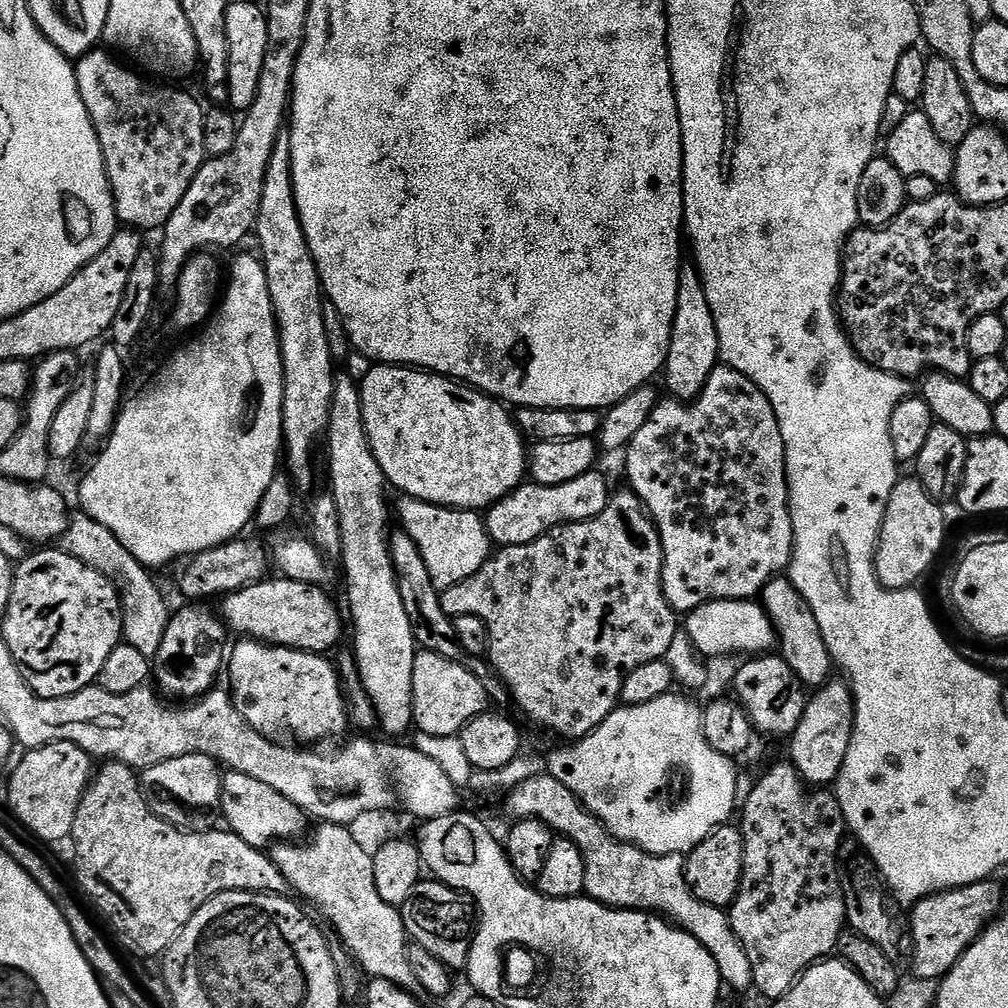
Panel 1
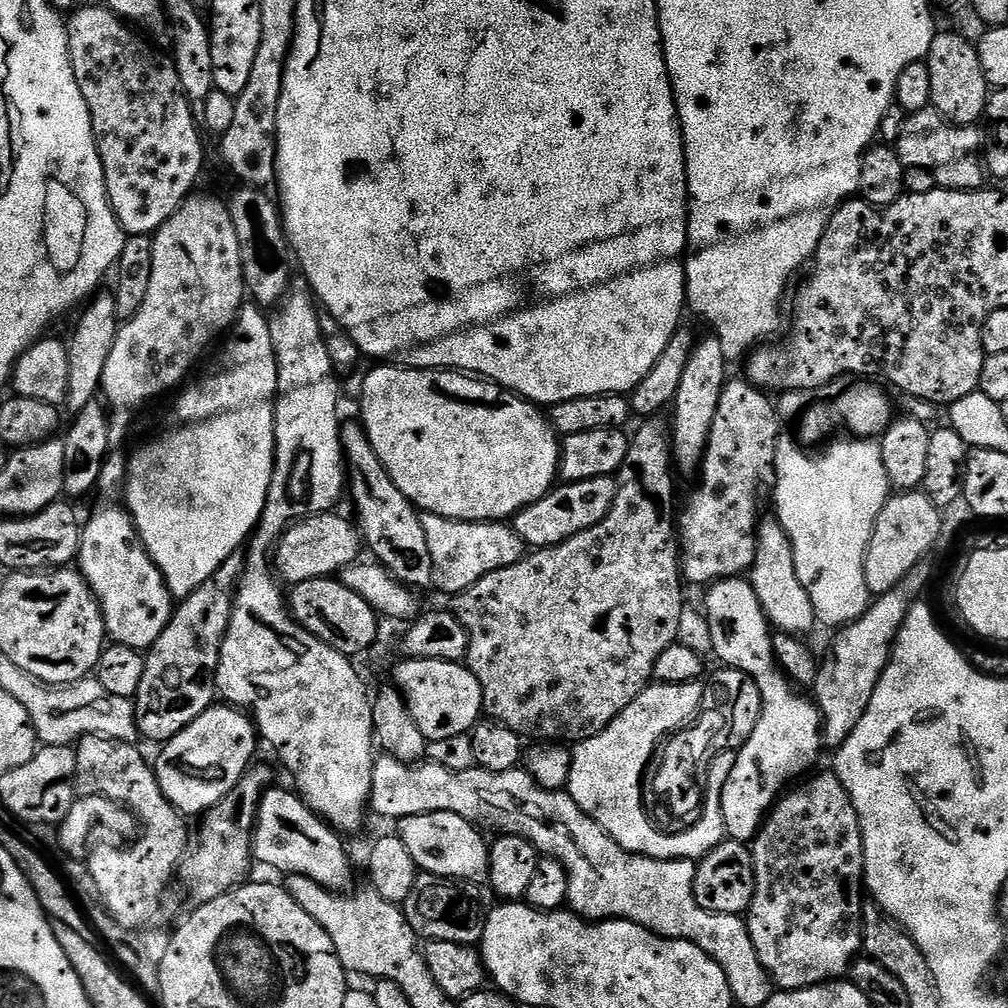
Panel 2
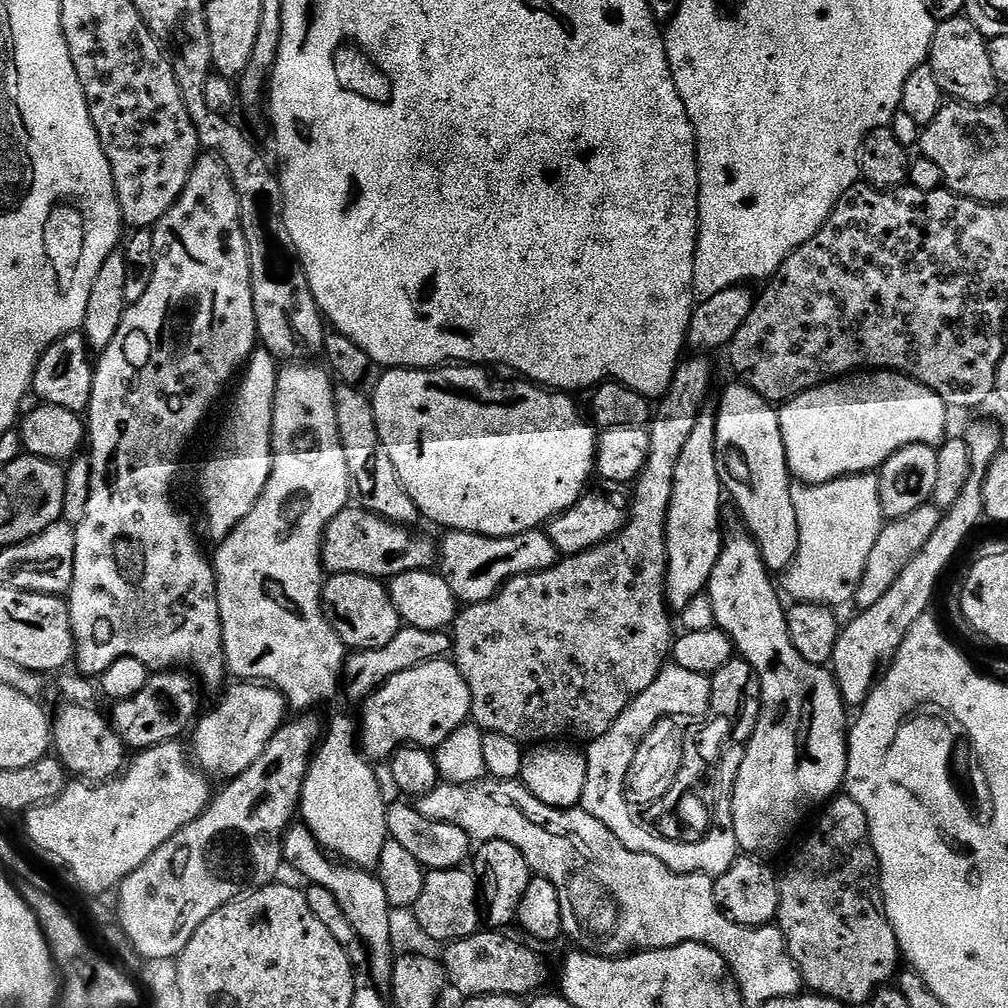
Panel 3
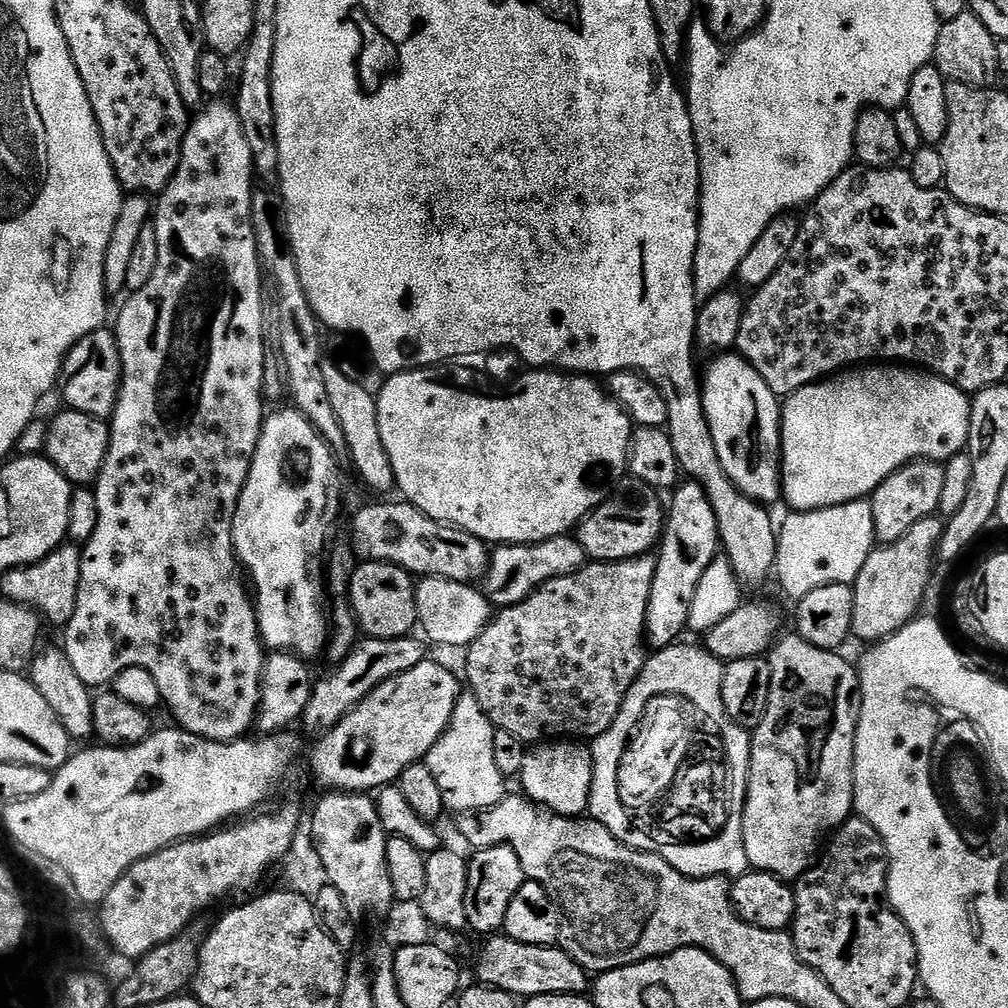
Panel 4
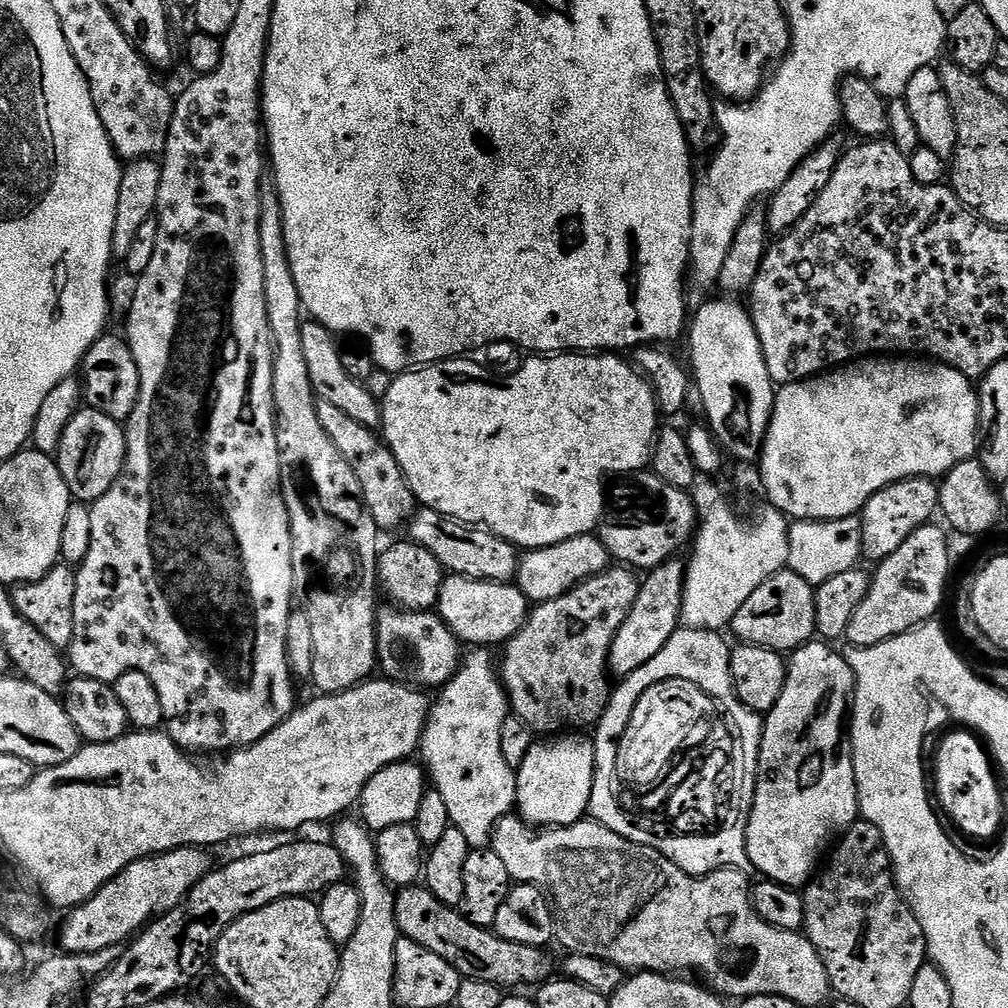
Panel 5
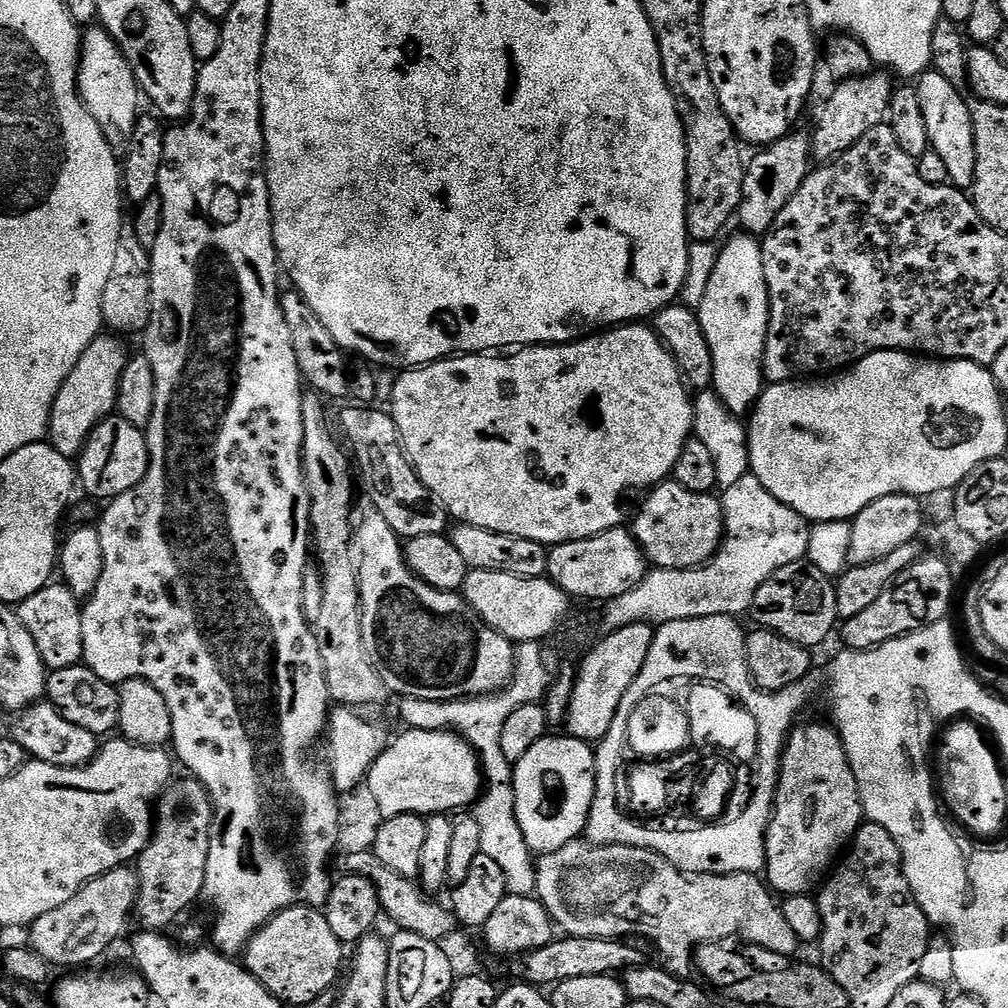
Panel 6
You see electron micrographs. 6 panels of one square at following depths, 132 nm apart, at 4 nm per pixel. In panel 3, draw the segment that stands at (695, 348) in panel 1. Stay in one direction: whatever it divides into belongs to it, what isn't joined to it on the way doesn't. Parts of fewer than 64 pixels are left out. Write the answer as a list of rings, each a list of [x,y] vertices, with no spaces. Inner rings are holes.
[[[704,410],[694,422],[690,438],[686,438],[686,448],[674,470],[674,494],[670,494],[666,522],[668,573],[664,593],[673,613],[684,612],[694,598],[705,595],[722,547],[720,496],[724,495],[716,461],[716,413]]]

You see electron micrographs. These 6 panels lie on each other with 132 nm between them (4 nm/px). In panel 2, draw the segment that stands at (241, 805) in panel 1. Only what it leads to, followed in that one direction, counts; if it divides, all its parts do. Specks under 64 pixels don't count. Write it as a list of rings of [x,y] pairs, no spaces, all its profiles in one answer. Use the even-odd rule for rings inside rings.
[[[269,787],[260,797],[256,830],[252,833],[255,859],[276,872],[305,876],[332,892],[347,893],[353,887],[352,864],[340,841],[343,840],[341,833],[317,816],[295,791],[276,787]]]

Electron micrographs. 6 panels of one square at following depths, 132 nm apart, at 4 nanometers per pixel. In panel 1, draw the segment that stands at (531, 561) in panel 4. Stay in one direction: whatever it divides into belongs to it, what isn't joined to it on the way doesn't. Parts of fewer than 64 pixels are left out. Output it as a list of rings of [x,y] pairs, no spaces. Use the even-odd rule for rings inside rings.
[[[401,495],[399,499],[394,504],[395,519],[397,516],[402,531],[414,538],[414,546],[418,546],[418,554],[422,554],[426,570],[430,572],[430,582],[434,582],[437,590],[458,586],[458,582],[466,582],[470,574],[482,570],[494,551],[494,545],[488,536],[485,517],[479,511],[444,508],[441,504],[415,500],[412,496]]]

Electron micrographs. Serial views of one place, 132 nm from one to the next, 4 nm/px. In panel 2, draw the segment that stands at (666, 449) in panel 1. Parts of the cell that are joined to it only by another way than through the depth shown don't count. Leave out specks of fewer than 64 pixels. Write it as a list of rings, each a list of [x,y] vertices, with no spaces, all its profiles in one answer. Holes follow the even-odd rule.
[[[744,378],[729,379],[724,385],[718,402],[718,414],[714,414],[708,448],[704,452],[704,485],[689,494],[688,501],[685,504],[683,501],[678,512],[678,543],[682,549],[680,570],[689,585],[711,586],[717,580],[734,580],[752,571],[756,553],[756,531],[760,528],[762,519],[760,500],[767,501],[770,490],[776,486],[774,454],[782,435],[782,420],[778,415],[777,405],[773,401],[771,404],[767,399],[771,400],[761,389],[749,384]]]

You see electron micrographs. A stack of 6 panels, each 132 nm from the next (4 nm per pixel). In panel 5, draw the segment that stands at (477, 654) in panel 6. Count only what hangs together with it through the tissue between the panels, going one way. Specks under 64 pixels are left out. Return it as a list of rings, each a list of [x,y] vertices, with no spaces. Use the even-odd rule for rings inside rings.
[[[381,607],[376,613],[376,659],[379,671],[397,684],[421,690],[443,688],[462,663],[461,641],[435,611],[410,612],[407,608],[387,607]]]

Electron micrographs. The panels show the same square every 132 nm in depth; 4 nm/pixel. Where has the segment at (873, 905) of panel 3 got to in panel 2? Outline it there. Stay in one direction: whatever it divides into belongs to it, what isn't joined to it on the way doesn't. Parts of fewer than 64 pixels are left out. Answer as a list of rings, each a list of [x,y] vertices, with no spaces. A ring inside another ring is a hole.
[[[835,771],[807,780],[777,799],[750,844],[756,893],[746,913],[748,933],[773,985],[786,992],[847,977],[864,947],[864,839],[858,810],[854,810],[854,802]]]

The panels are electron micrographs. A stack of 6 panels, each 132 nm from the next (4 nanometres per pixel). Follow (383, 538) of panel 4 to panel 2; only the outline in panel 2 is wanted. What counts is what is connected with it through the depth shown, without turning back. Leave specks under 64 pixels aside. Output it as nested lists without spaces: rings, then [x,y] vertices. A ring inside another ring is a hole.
[[[331,511],[322,512],[319,516],[306,516],[297,520],[280,537],[274,548],[274,568],[285,585],[295,586],[323,576],[335,577],[343,568],[361,559],[362,537],[359,527],[349,517],[348,521],[346,517],[336,515],[335,511]]]

